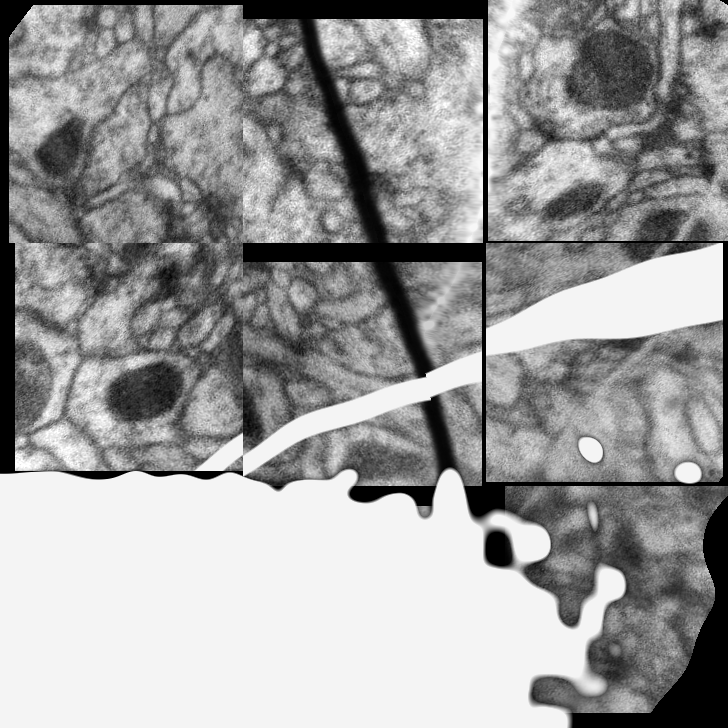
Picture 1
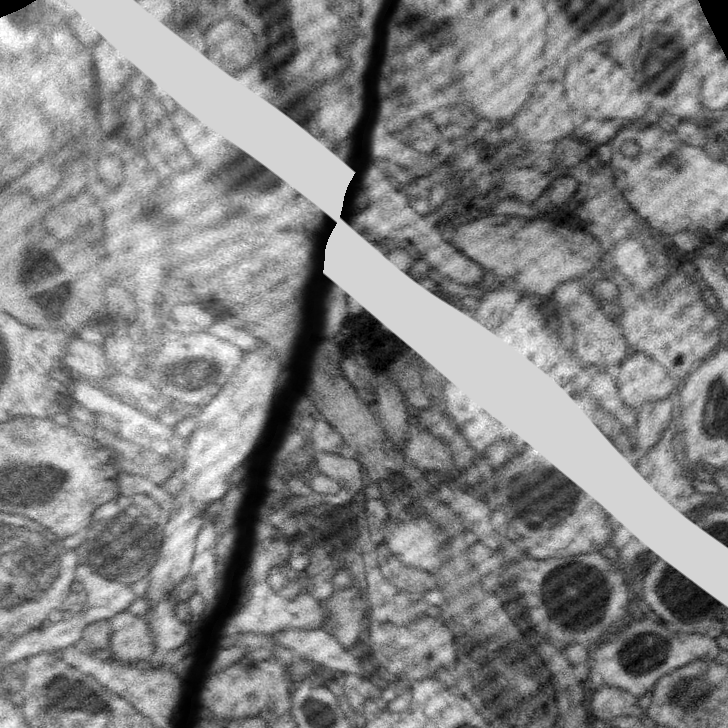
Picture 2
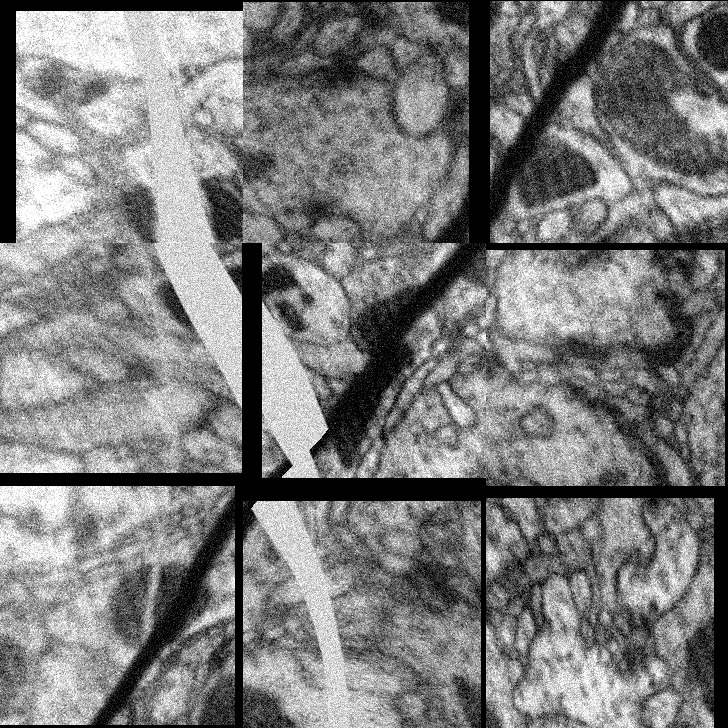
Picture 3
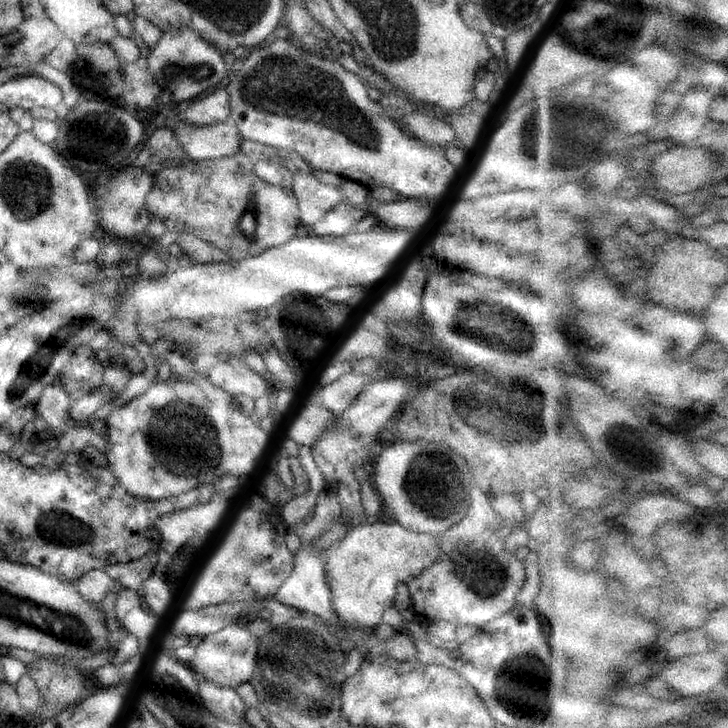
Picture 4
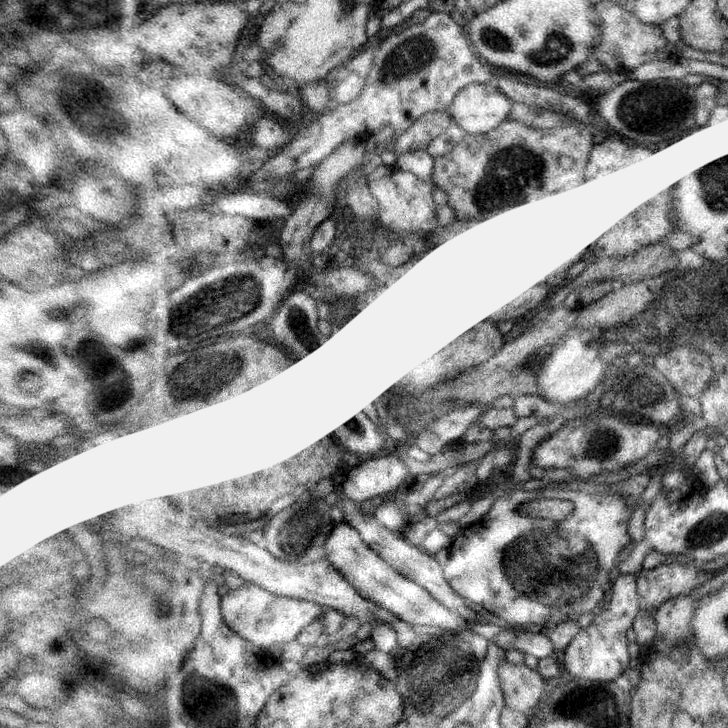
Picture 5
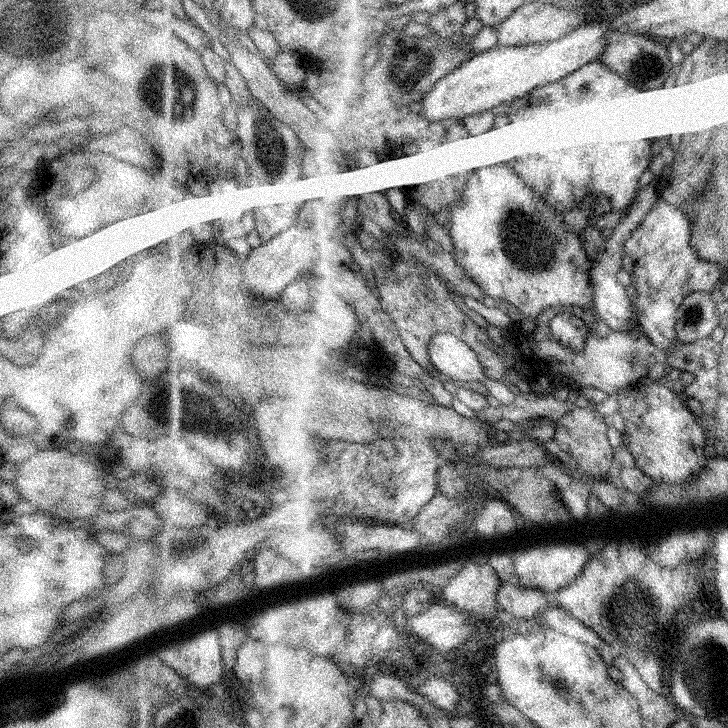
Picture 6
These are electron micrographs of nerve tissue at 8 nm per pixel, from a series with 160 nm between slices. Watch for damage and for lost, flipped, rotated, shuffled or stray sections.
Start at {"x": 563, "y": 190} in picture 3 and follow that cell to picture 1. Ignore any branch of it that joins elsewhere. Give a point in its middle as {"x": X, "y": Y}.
{"x": 129, "y": 398}

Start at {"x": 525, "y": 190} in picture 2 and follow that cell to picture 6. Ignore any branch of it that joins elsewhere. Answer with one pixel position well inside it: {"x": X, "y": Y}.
{"x": 273, "y": 573}

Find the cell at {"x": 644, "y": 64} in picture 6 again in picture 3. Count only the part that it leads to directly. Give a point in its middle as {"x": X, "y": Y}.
{"x": 659, "y": 714}

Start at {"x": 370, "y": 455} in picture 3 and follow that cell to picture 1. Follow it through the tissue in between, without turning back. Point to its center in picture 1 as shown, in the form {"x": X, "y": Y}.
{"x": 443, "y": 139}

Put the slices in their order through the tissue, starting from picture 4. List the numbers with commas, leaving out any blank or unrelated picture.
4, 5, 2, 6, 1, 3

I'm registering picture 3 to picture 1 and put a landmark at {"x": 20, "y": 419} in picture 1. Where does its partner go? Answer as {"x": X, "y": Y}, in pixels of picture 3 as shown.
{"x": 610, "y": 92}

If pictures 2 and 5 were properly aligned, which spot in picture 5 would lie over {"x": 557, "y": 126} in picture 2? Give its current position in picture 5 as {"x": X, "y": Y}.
{"x": 225, "y": 98}

